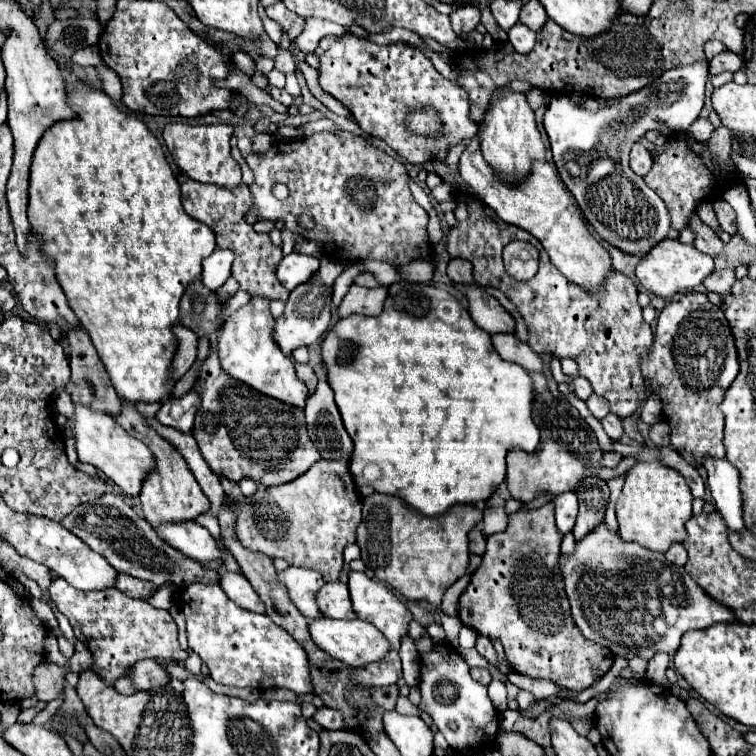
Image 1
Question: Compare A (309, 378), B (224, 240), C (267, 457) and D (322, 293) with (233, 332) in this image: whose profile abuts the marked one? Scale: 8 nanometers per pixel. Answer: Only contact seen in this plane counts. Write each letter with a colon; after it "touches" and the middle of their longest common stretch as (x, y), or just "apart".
A: touches (300, 379)
B: touches (261, 296)
C: touches (245, 382)
D: touches (275, 342)

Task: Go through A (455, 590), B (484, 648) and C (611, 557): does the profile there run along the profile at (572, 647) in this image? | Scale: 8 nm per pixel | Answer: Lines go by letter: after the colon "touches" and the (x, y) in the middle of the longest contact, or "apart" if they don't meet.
A: touches (460, 596)
B: touches (485, 635)
C: touches (571, 614)

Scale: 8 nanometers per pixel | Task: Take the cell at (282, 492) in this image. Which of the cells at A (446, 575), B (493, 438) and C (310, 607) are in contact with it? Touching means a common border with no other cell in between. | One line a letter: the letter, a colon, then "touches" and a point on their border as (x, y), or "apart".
A: touches (361, 520)
B: touches (351, 474)
C: touches (310, 568)

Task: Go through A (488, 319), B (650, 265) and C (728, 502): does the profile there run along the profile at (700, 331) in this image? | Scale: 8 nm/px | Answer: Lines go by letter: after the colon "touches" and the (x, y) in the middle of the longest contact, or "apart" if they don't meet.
A: apart
B: touches (681, 293)
C: touches (712, 458)

